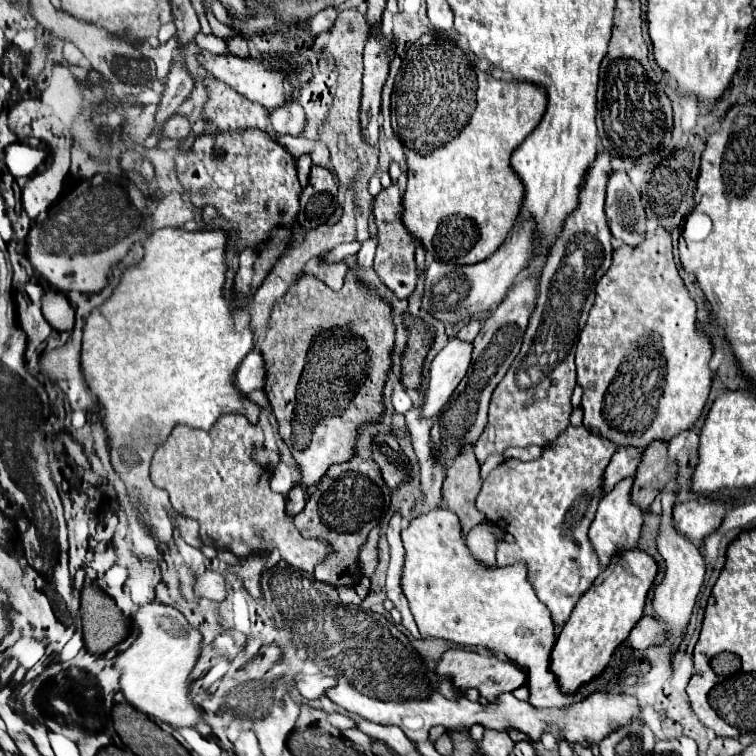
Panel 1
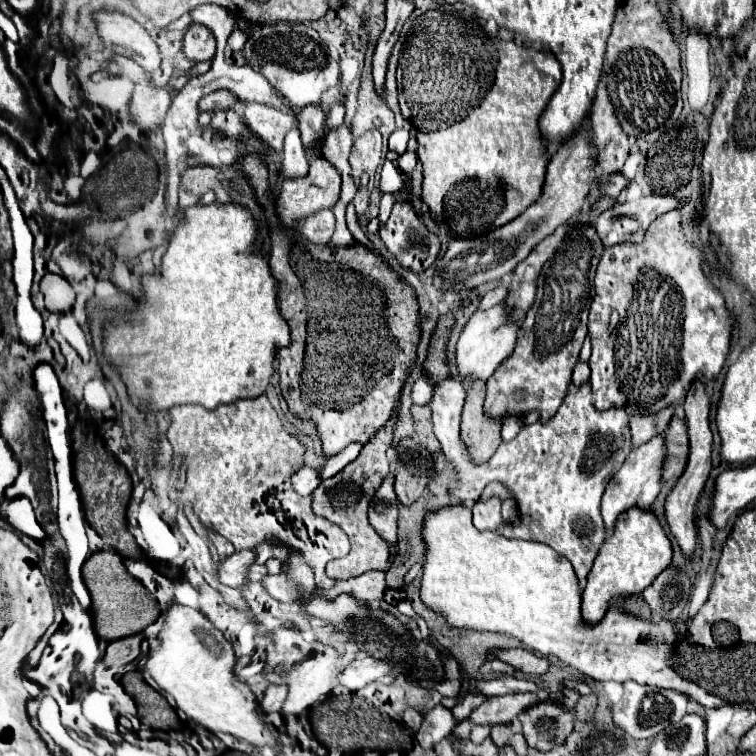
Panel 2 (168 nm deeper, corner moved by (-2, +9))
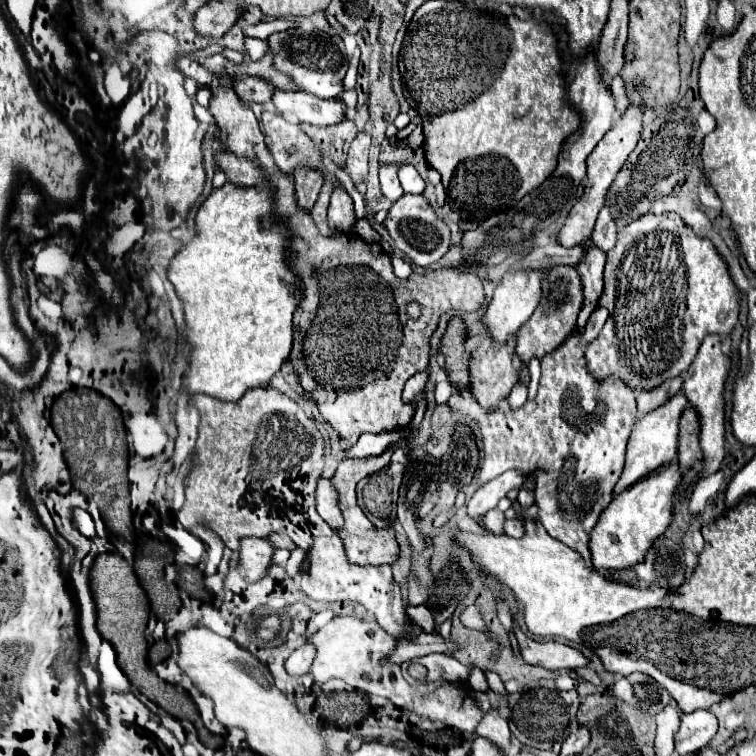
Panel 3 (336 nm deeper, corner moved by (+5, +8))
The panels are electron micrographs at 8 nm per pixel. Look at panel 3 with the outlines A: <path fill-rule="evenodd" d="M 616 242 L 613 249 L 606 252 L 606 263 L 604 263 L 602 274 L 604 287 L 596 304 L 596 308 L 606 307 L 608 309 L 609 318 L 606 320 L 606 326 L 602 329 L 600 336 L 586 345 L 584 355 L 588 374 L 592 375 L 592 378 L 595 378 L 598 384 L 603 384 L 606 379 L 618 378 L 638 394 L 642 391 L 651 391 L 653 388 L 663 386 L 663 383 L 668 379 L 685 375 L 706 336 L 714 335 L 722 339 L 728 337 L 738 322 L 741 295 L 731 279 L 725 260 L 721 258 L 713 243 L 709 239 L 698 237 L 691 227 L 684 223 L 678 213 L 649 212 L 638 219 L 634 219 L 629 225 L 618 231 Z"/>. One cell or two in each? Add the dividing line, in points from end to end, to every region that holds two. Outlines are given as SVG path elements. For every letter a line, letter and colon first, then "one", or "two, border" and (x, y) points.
A: one

